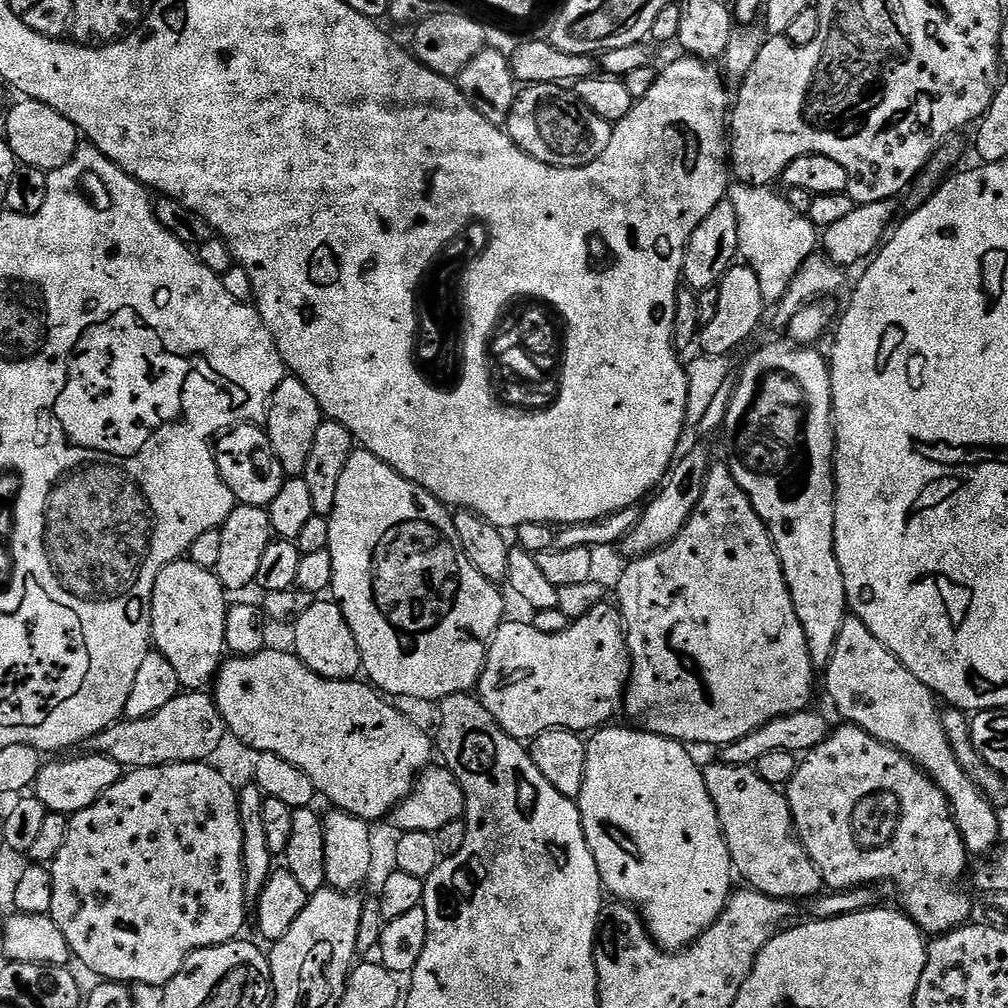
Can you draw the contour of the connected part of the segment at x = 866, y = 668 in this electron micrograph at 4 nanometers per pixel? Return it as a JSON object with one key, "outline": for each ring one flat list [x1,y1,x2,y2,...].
{"outline":[[849,615,848,619,842,622,842,630,838,630,838,642,828,663,826,675,828,675,828,696,832,699,833,706,844,715,843,719,847,723,856,725,884,744,891,744,903,756,909,756,942,790,952,809,952,821,958,826,969,853,973,857,980,856,976,858,984,858,995,853,1001,843,999,842,1000,816,992,805,995,803,984,795,975,780,968,775,968,771,958,762,950,746,950,738,944,729,944,717,937,697,926,685,918,682,918,678,914,678,914,674,910,674,910,670,902,666,900,659,890,650,886,650,886,646,882,646,882,642,878,642,874,634,870,634,870,630,866,630,866,626,858,617]]}

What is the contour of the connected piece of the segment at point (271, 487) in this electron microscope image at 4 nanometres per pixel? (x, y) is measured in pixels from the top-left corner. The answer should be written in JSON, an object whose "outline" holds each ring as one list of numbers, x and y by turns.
{"outline":[[238,424,227,429,215,441,214,455,220,477,230,486,234,498,240,504,267,508,270,502,282,490,286,479,282,470,282,462,278,462,278,454,274,454,274,446,270,446,270,438,263,427,254,424]]}

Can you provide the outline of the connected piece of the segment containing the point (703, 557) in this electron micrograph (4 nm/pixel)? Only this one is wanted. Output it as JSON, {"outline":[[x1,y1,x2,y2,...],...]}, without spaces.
{"outline":[[713,463,709,467,702,498,698,506,694,506,694,514,690,514,679,536,666,547,633,559,629,564,632,565,621,574,620,581,616,584,615,603,620,609,620,617,624,619,624,635,628,642,630,657,630,675,622,708,625,713,628,711,628,716,632,719,629,721,635,727,671,740,678,740,685,746,693,746,692,744,727,746,746,738,746,734,766,726,766,722,774,718,803,712,811,705,808,703,812,700,812,683,815,682,818,672,810,662,810,650,806,650,806,634,802,634,802,622,798,622,798,614,794,614,794,602,786,586,776,547,767,526,762,522,762,518,758,518,750,498,732,477,727,463]]}

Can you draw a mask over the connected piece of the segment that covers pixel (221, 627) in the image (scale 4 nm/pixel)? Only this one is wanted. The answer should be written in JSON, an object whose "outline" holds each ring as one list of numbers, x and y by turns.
{"outline":[[187,558,166,565,158,574,158,582,154,582,152,595,152,643,155,651,161,652,170,661,170,666,174,666,181,689,204,690,215,681,220,665,226,659,224,643,226,618,230,607,230,600,227,598,229,599,226,589,220,585,215,571,198,566]]}

